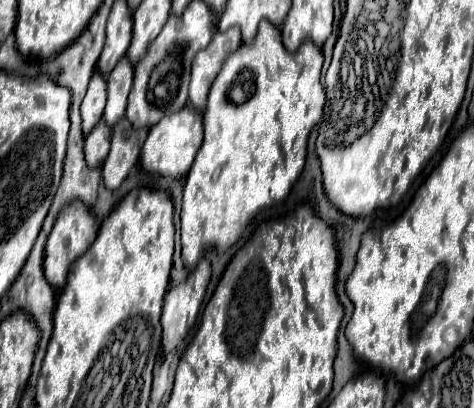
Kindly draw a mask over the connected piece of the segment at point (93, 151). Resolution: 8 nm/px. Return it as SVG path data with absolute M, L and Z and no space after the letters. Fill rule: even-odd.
M98 121L96 127L86 135L84 145L86 163L90 167L98 167L106 159L108 151L110 151L110 127L106 125L106 121Z

